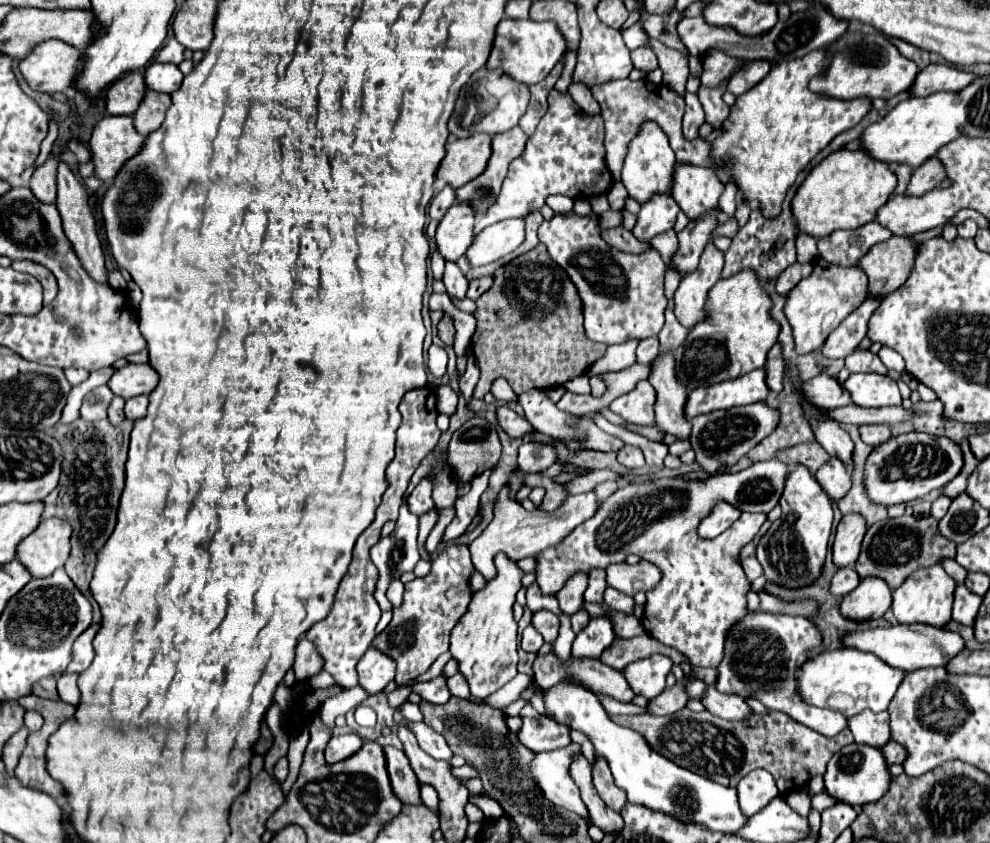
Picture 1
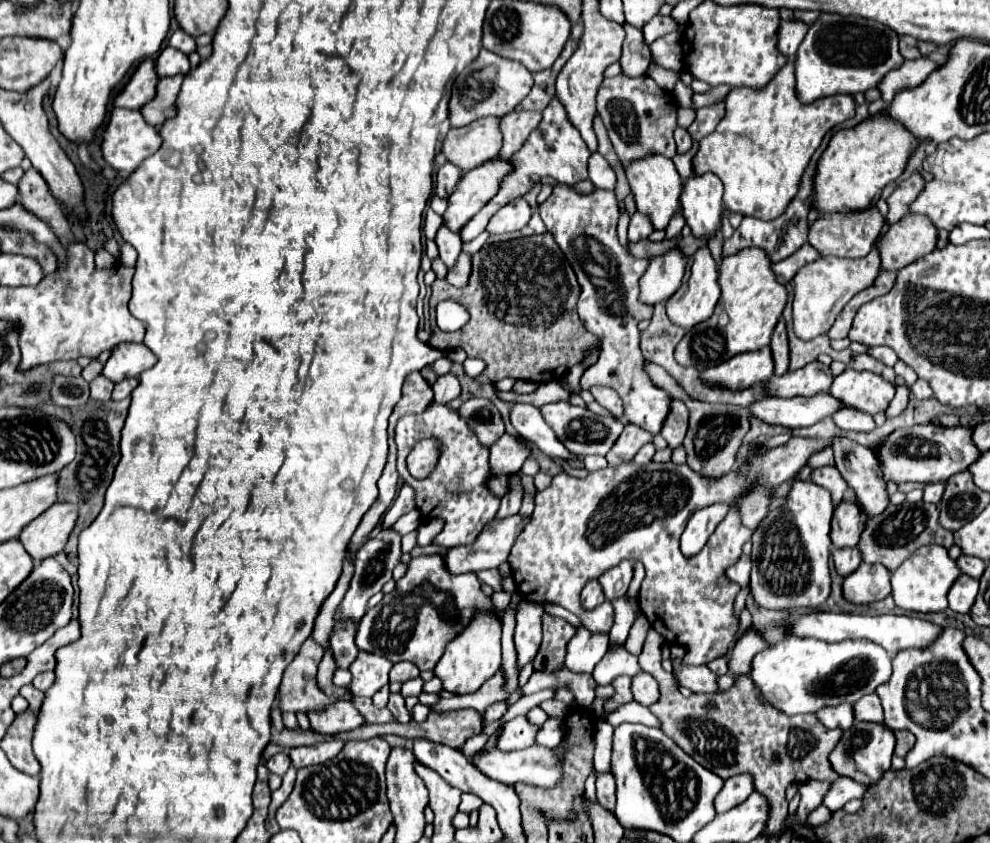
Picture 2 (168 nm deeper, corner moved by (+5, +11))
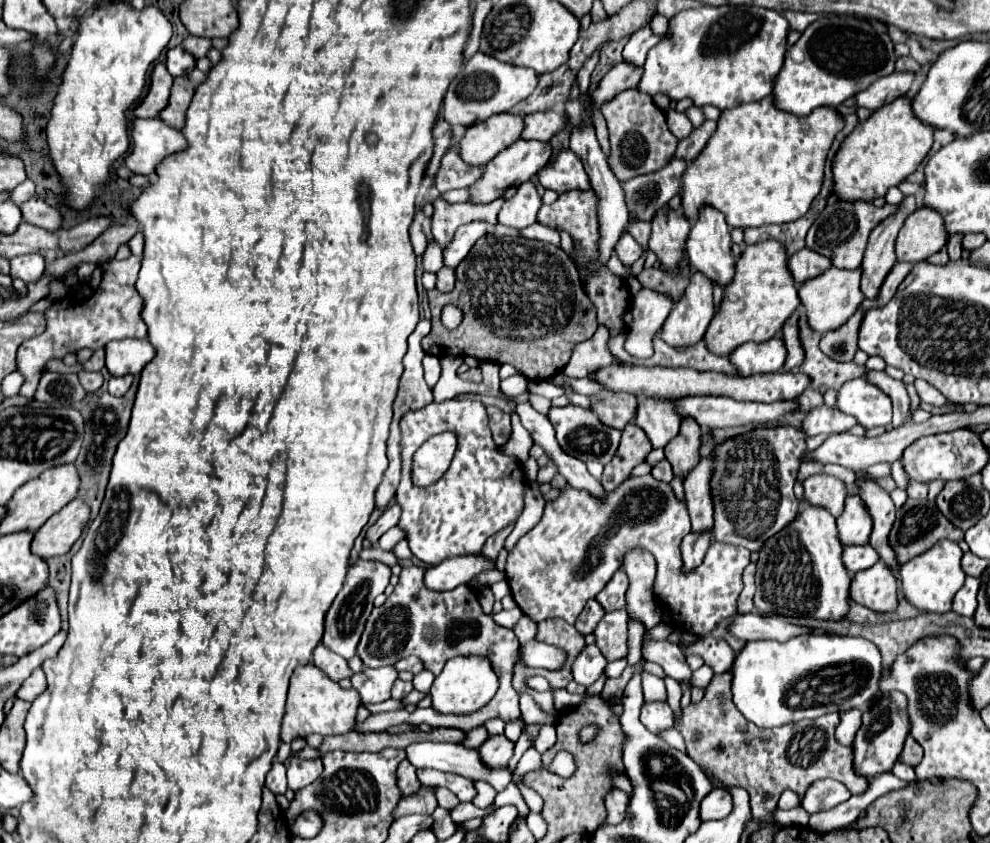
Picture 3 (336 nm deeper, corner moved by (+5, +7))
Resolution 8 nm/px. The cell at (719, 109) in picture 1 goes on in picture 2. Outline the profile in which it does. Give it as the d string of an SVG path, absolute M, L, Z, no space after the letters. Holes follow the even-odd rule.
M724 102L716 104L716 106L706 106L706 108L698 108L696 110L696 120L692 122L692 126L688 128L692 140L700 142L702 138L706 138L706 134L714 132L714 128L718 126L718 122L724 116Z

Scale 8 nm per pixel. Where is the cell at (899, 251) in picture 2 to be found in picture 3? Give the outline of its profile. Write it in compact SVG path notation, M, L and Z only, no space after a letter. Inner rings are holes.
M918 208L912 212L896 238L898 262L922 262L936 254L948 240L944 220L930 208Z

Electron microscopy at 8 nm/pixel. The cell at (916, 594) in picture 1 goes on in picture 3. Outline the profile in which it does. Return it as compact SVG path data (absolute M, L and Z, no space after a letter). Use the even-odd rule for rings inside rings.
M940 540L922 556L916 556L914 560L906 562L900 568L900 582L908 604L918 608L920 612L950 612L952 598L962 588L966 578L964 570L960 568L960 558L962 558L962 550L956 542Z

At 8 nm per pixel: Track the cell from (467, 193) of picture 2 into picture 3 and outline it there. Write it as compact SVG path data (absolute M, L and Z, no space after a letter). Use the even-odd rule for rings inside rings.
M516 140L512 146L504 148L498 156L494 156L486 168L482 170L482 176L468 186L470 202L472 204L488 204L496 198L500 198L510 186L518 186L526 180L530 180L552 156L552 146L548 142L538 142L538 140Z

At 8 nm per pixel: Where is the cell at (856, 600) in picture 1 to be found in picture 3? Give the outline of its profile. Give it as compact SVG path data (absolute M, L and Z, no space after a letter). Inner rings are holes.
M880 560L852 578L850 598L870 610L890 612L898 604L898 582L890 568Z

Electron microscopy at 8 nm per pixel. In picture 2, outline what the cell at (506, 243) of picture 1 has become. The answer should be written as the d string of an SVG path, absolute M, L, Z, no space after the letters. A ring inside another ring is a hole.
M524 198L510 200L504 208L500 208L498 214L490 218L488 232L490 234L506 234L506 232L516 232L528 224L532 216L532 210Z

